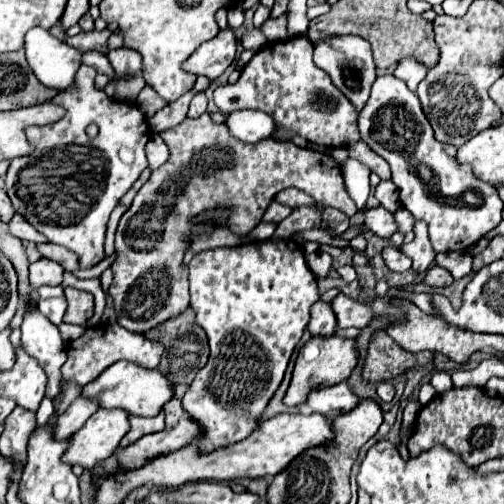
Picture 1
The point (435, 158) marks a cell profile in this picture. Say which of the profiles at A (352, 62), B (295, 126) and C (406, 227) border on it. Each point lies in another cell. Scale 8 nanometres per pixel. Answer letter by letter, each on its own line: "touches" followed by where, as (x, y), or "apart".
A: touches (369, 94)
B: touches (357, 126)
C: touches (408, 211)

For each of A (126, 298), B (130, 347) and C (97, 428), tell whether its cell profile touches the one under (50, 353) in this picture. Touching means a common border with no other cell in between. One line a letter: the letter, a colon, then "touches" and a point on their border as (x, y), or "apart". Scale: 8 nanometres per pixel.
A: apart
B: touches (65, 362)
C: apart

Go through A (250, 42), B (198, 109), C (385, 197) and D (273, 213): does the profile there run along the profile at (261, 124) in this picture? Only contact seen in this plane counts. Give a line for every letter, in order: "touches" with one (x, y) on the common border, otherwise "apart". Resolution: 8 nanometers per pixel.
A: apart
B: apart
C: apart
D: apart

